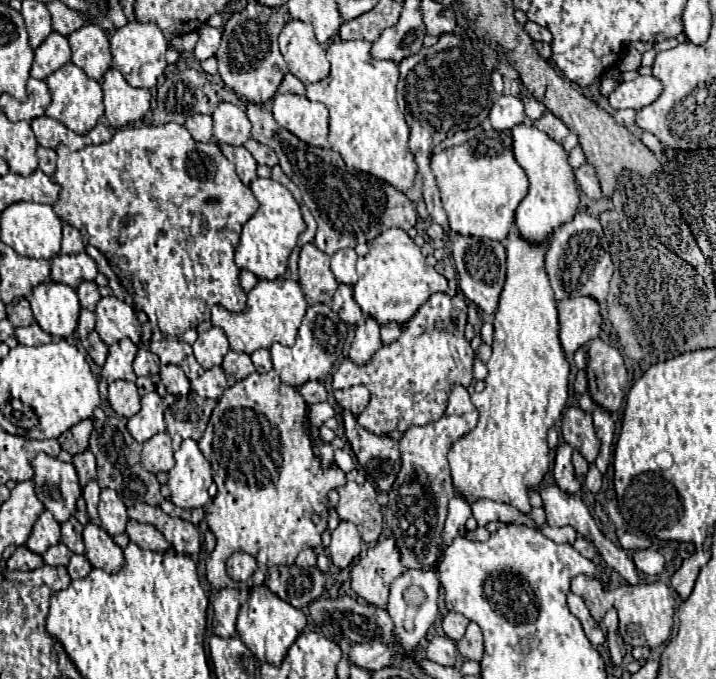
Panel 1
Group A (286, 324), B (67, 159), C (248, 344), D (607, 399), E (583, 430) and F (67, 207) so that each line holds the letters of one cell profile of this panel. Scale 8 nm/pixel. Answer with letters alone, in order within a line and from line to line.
A C
B F
D
E

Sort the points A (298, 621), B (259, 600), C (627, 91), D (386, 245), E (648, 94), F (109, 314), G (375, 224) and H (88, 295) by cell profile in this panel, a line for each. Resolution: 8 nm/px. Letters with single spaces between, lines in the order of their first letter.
A B
C E
D
F
G
H

